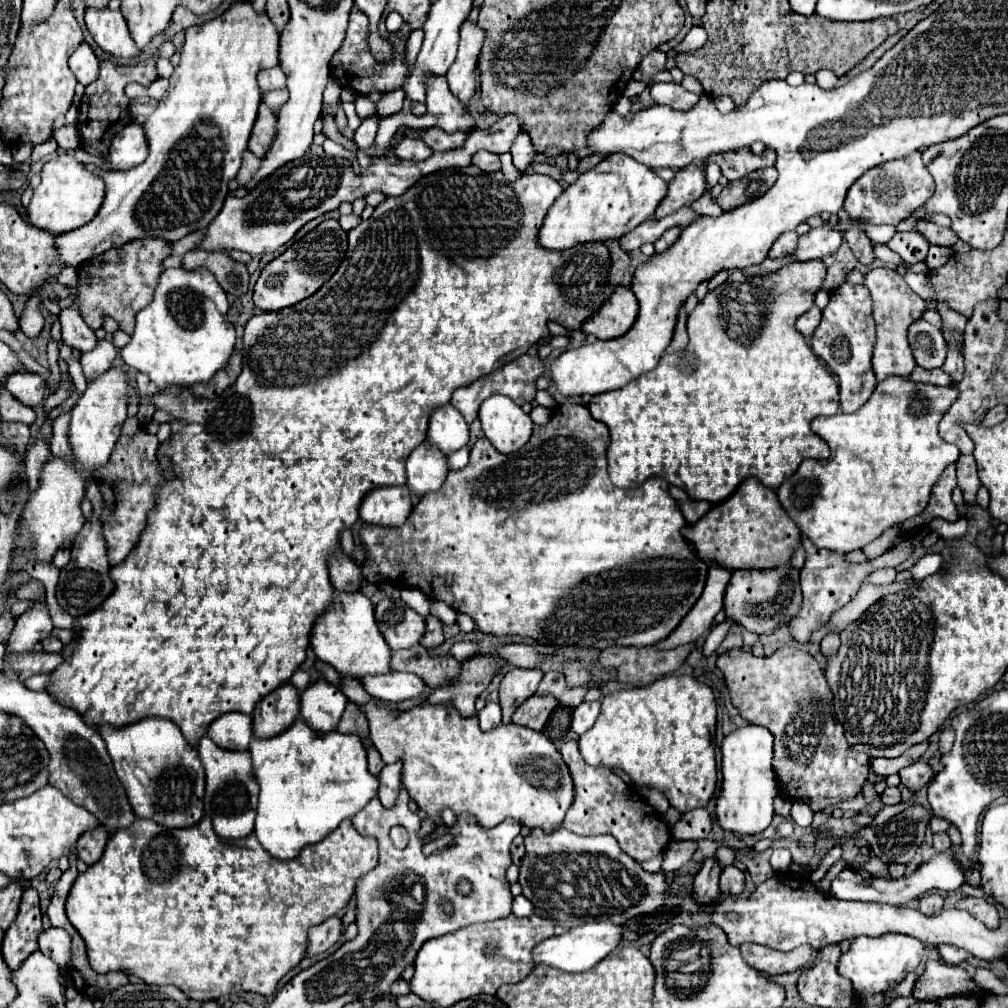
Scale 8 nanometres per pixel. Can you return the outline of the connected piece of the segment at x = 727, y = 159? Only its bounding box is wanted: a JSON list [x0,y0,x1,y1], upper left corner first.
[708,147,776,181]

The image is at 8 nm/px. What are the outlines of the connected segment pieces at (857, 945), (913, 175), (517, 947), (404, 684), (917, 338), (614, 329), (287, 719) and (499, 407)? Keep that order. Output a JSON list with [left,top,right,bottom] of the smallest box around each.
[[840,933,924,997],[844,151,934,225],[412,913,554,1007],[362,671,426,703],[908,319,946,369],[582,287,638,341],[254,683,298,737],[480,395,532,453]]

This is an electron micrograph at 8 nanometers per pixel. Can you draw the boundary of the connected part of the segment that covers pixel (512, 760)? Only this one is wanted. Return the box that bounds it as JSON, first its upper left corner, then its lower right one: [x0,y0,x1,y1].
[362,703,574,833]

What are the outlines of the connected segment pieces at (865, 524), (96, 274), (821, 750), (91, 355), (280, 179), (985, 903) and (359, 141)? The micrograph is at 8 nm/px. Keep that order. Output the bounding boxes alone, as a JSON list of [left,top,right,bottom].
[[776,375,960,553],[76,239,170,333],[716,647,870,811],[80,339,116,383],[198,115,520,255],[956,897,1000,929],[354,111,380,151]]

